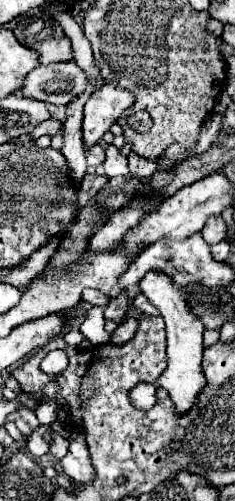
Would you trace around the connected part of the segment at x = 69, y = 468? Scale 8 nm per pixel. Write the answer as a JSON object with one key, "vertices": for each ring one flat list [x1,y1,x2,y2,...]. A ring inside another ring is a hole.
{"vertices":[[73,431,73,437,69,441,69,453,61,459,61,467,73,483,91,483,91,479,95,477,87,443,81,431]]}

